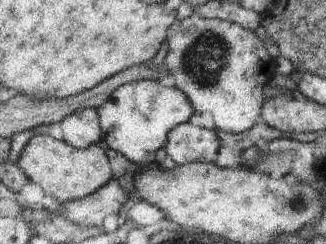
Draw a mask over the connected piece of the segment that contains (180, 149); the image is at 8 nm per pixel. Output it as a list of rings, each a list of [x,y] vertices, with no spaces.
[[[187,121],[167,132],[163,149],[176,165],[183,165],[213,162],[219,147],[214,130],[195,127]]]

